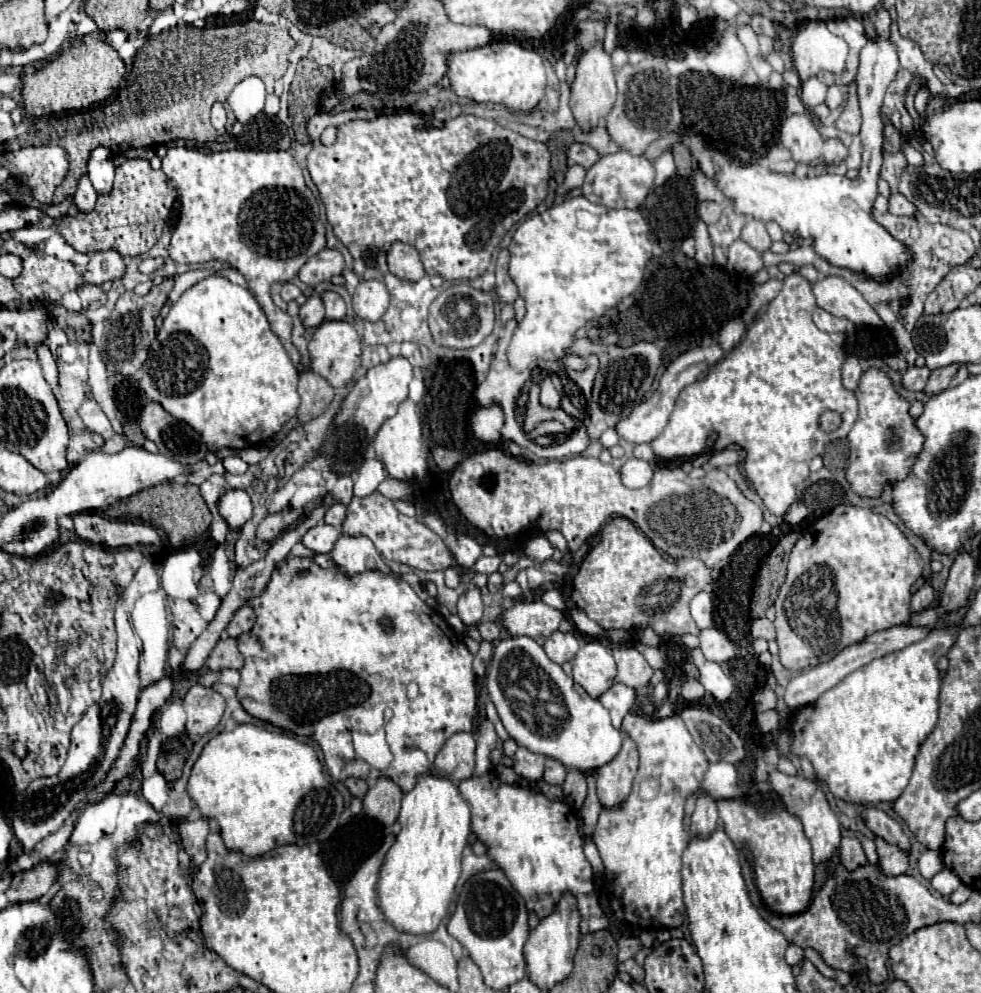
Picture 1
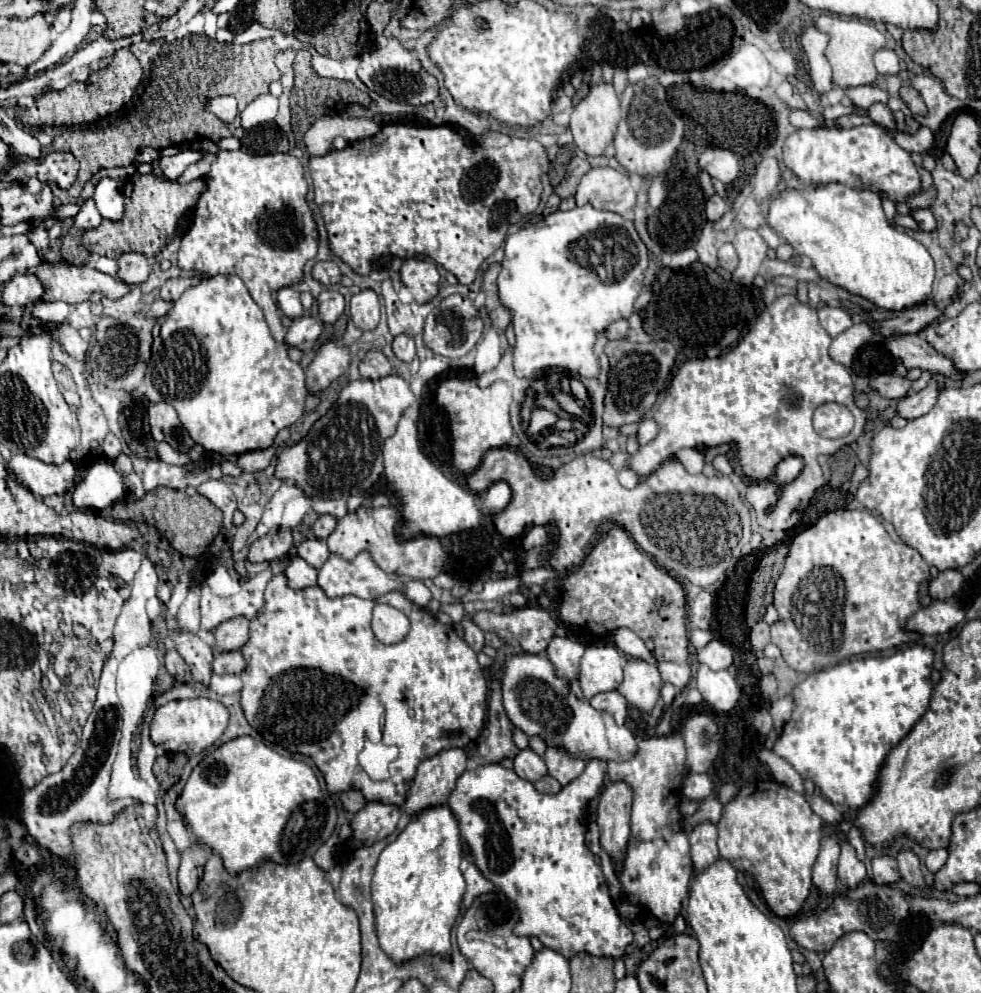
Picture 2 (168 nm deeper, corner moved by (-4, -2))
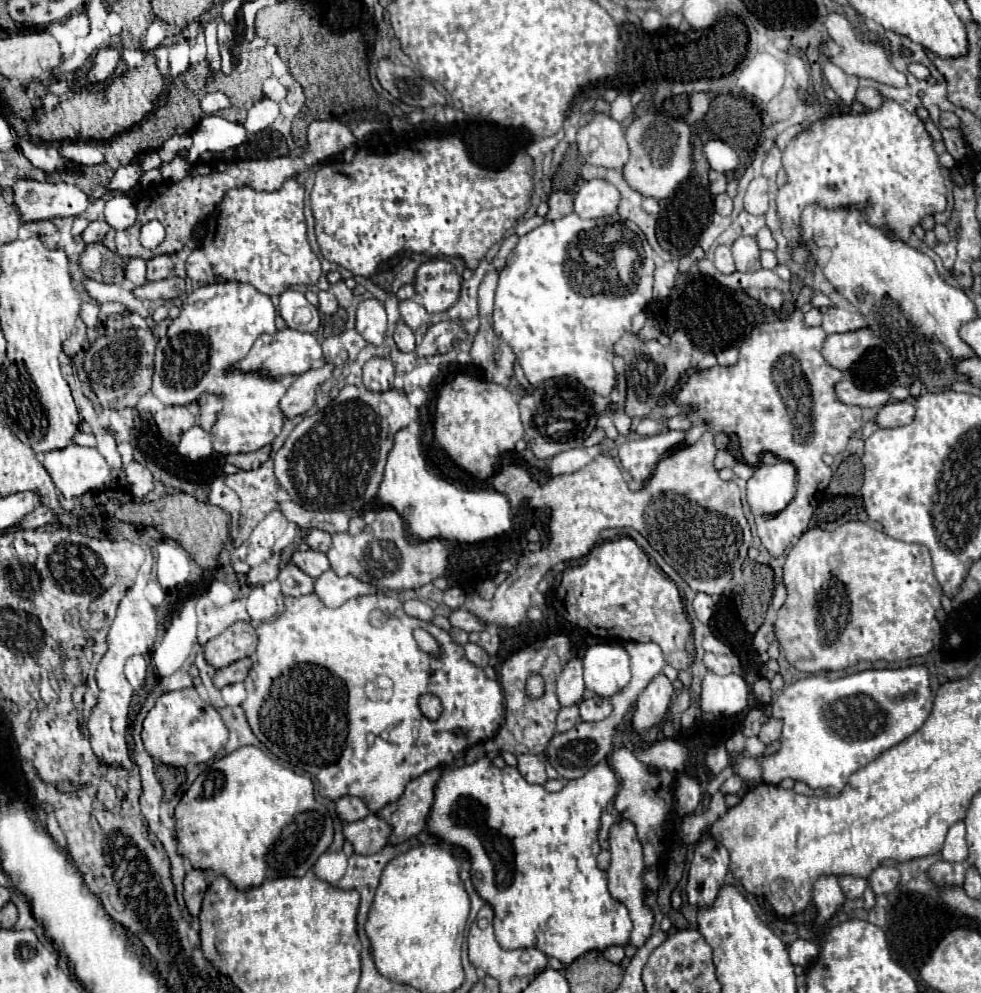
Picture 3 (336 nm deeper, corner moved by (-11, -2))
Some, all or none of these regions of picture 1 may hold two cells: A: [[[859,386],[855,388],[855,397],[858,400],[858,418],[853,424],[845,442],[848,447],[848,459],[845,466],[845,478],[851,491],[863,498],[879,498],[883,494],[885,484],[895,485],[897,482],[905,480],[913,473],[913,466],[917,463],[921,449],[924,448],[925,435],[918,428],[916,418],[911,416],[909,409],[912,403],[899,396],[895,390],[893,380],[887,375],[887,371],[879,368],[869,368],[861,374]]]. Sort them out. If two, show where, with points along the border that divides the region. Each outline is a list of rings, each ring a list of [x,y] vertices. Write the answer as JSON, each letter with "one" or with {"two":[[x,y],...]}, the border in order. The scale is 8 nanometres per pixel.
{"A":"one"}

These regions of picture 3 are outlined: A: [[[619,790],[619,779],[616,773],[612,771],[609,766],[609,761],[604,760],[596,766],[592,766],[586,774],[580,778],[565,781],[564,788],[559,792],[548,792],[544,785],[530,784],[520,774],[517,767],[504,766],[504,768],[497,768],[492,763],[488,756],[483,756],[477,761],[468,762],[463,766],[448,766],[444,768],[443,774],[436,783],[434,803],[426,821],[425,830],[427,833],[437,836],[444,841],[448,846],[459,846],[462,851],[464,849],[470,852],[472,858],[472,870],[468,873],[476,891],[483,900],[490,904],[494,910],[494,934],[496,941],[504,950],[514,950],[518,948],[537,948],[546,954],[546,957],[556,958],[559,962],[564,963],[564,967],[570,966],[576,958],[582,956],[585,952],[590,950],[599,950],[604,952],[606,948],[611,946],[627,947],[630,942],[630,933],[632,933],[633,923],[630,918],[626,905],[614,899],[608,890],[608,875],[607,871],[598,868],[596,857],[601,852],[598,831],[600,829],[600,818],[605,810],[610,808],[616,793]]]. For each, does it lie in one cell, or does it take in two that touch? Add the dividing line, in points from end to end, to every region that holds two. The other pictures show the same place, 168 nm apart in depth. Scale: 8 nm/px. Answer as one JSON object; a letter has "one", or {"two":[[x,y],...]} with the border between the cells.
{"A":"one"}

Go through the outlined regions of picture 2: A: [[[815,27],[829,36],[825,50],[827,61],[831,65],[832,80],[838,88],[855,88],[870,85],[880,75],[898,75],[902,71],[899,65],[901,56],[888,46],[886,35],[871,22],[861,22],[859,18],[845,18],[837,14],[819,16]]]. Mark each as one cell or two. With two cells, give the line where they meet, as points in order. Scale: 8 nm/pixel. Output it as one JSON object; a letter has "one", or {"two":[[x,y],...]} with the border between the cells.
{"A":{"two":[[887,46],[880,49],[873,56],[874,66],[879,73]]}}

